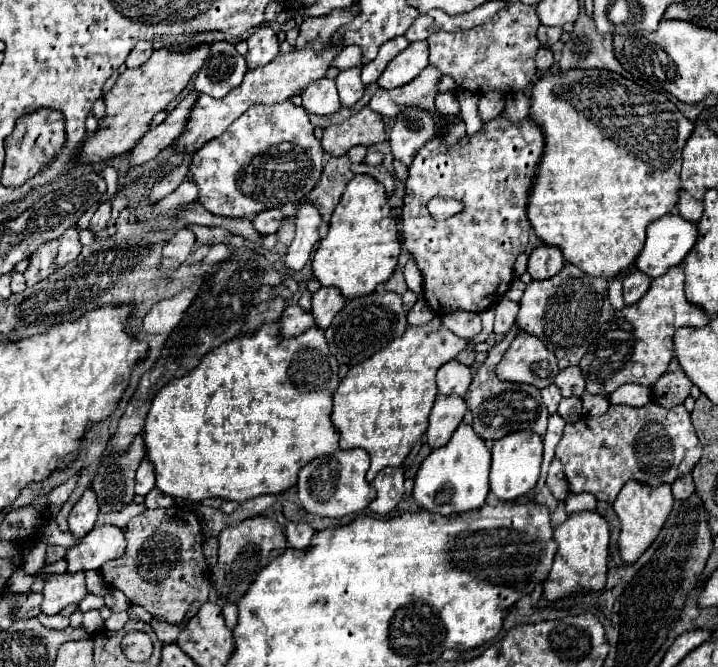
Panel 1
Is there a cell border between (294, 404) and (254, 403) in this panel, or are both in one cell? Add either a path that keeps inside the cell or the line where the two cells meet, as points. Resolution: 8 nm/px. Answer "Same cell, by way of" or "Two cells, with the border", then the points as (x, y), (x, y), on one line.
Same cell, by way of (281, 409)

